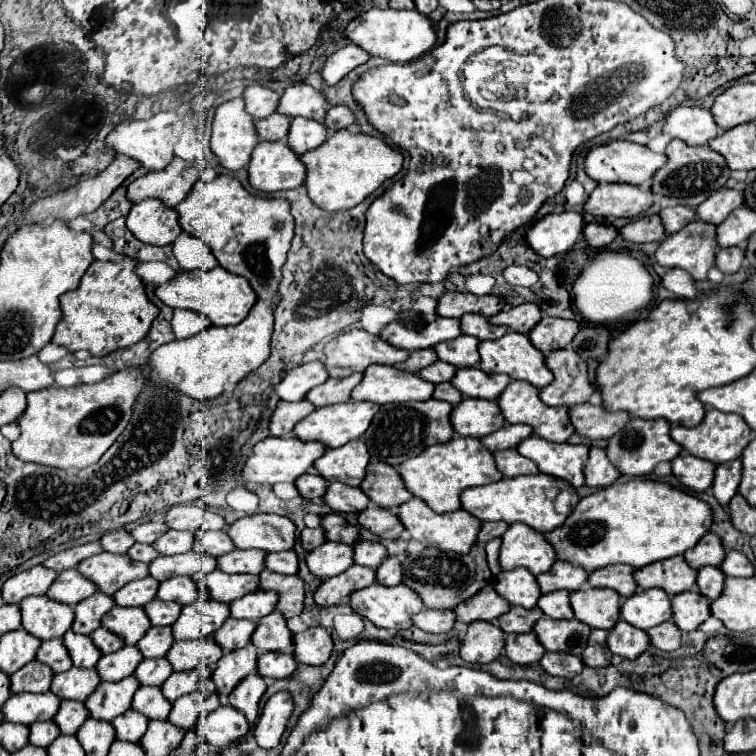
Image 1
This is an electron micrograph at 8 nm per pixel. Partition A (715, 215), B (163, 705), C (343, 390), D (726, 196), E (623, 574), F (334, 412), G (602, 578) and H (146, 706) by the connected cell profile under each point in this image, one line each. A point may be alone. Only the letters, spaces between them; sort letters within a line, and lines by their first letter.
A D
B H
C
E G
F

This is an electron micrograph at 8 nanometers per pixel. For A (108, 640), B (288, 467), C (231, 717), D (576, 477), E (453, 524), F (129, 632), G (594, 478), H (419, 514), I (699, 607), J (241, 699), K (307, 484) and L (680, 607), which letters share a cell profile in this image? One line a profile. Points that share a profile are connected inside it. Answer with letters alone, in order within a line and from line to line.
A
B
C
D
E H
F
G
I L
J
K

